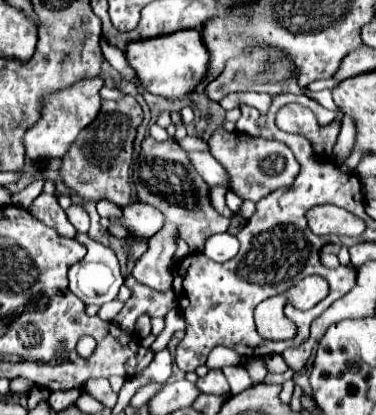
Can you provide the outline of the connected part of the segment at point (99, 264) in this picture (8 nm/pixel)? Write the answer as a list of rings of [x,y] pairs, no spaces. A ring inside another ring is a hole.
[[[77,233],[75,239],[87,246],[87,254],[81,262],[71,266],[71,270],[69,270],[69,290],[75,296],[79,296],[85,304],[103,306],[103,304],[115,300],[117,294],[119,294],[119,288],[123,286],[121,266],[119,266],[119,260],[117,260],[115,252],[109,246],[92,240],[87,233]]]

